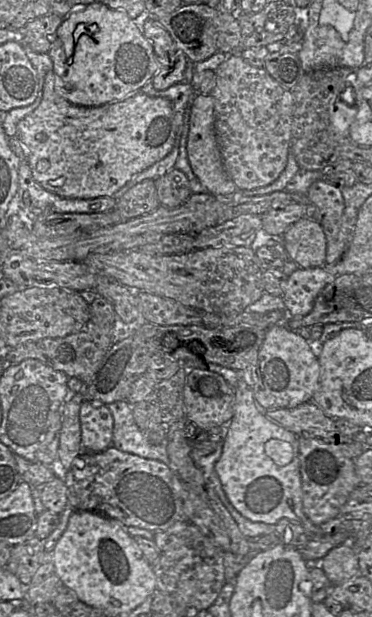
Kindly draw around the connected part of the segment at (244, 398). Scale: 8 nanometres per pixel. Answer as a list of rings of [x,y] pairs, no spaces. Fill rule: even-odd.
[[[242,377],[234,390],[234,413],[222,454],[215,463],[231,504],[253,522],[275,525],[282,518],[294,521],[302,526],[309,540],[333,535],[324,533],[303,511],[298,436],[258,411],[253,390]]]

